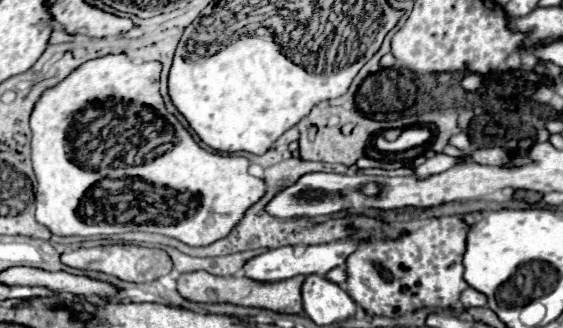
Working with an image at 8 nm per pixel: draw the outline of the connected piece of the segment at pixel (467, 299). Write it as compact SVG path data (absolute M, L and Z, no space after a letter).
M466 288L460 296L460 302L464 308L470 308L470 306L486 306L486 300L484 300L484 294L482 292L476 292L474 288Z

